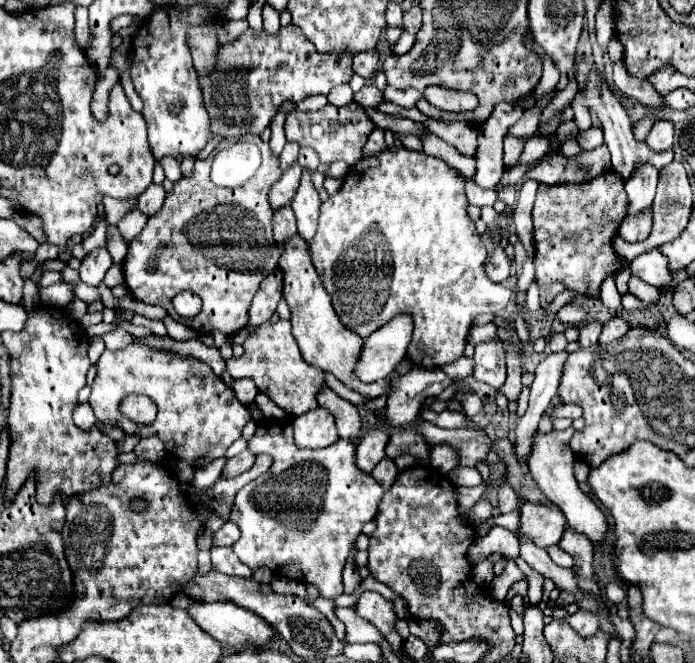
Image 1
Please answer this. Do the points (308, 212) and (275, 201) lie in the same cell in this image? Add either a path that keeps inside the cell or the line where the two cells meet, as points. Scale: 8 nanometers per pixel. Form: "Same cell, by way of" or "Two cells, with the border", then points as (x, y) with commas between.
Two cells, with the border (290, 207), (292, 201), (294, 200), (294, 197), (296, 196), (296, 193), (298, 192), (303, 171)

